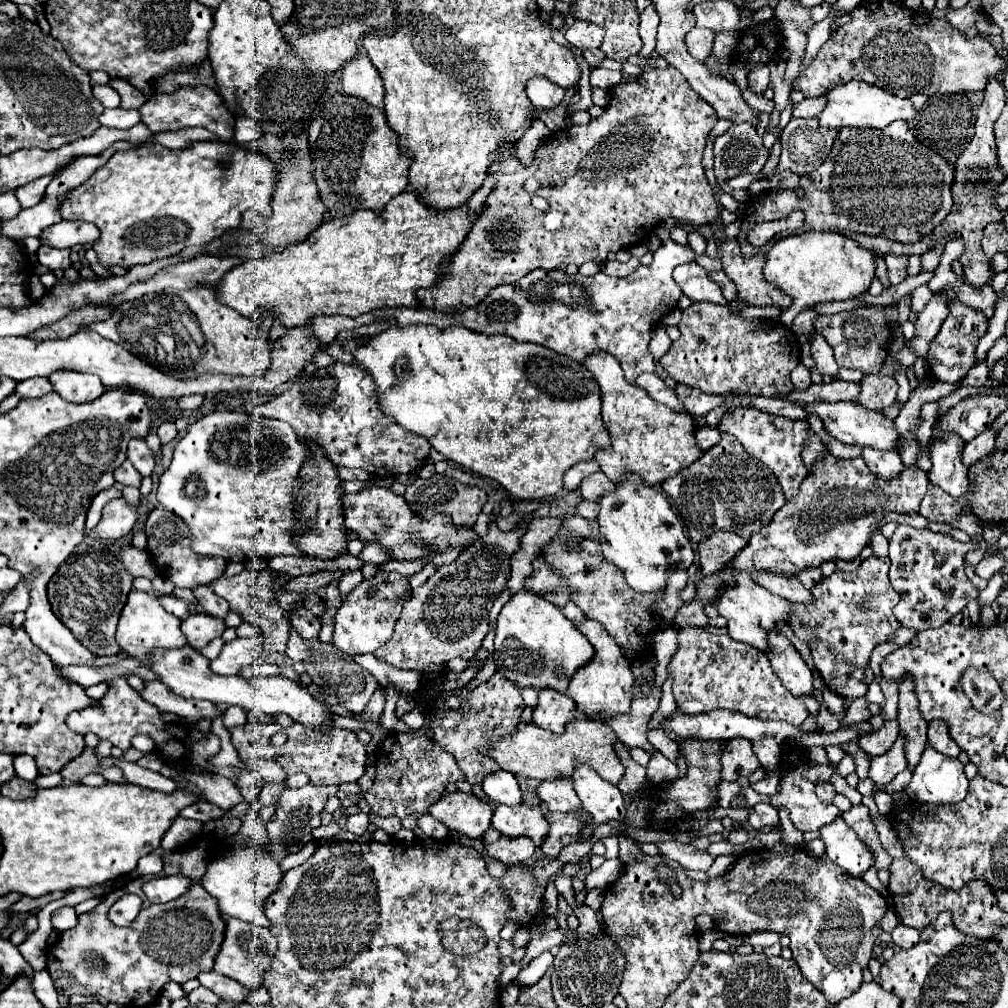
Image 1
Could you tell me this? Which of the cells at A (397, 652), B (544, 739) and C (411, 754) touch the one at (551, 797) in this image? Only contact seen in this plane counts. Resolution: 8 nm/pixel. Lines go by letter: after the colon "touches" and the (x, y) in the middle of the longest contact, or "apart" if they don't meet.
A: apart
B: touches (555, 777)
C: apart

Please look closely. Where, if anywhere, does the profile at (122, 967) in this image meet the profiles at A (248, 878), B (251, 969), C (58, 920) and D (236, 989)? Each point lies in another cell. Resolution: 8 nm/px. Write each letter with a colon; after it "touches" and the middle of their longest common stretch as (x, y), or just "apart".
A: touches (208, 892)
B: touches (221, 942)
C: touches (70, 928)
D: touches (204, 971)

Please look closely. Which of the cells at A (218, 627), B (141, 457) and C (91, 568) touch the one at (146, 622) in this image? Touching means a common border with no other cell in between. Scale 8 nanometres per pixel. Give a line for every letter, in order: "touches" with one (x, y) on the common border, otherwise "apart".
A: touches (183, 633)
B: apart
C: touches (118, 620)

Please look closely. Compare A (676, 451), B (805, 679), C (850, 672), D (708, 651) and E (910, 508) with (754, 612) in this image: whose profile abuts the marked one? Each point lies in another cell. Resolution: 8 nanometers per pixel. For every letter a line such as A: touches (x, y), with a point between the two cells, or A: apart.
A: apart
B: touches (766, 638)
C: touches (789, 613)
D: touches (746, 643)
E: touches (738, 568)

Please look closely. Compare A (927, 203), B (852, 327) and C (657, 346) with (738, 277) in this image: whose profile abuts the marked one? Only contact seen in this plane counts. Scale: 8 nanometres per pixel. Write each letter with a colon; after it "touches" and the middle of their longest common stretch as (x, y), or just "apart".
A: touches (740, 251)
B: apart
C: apart

